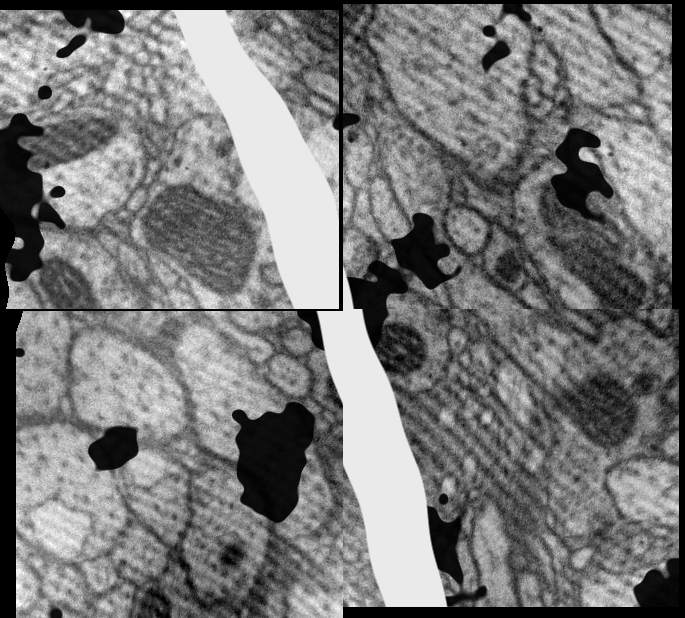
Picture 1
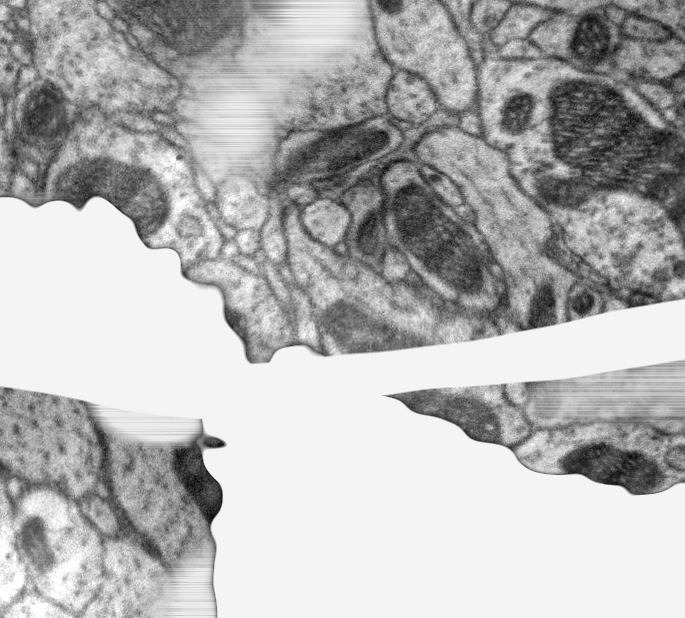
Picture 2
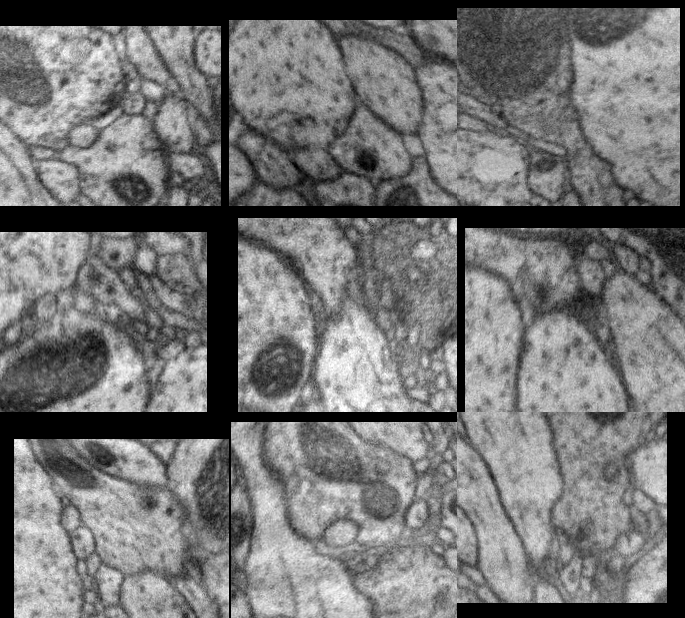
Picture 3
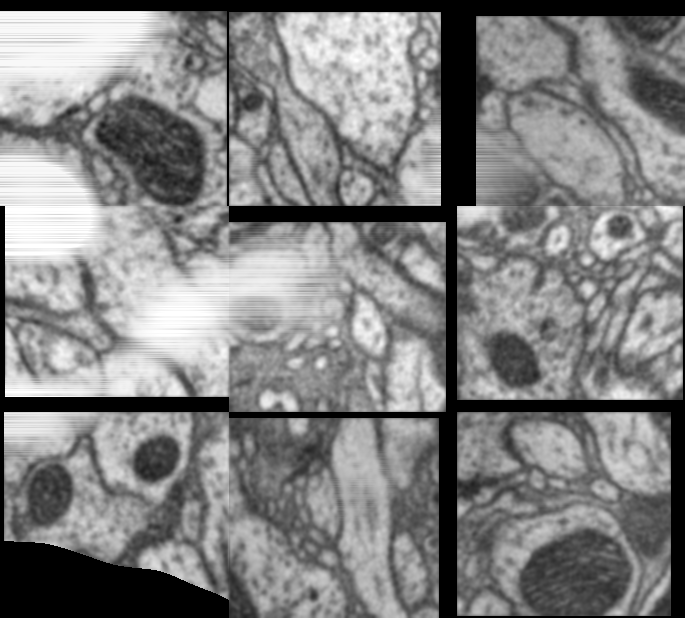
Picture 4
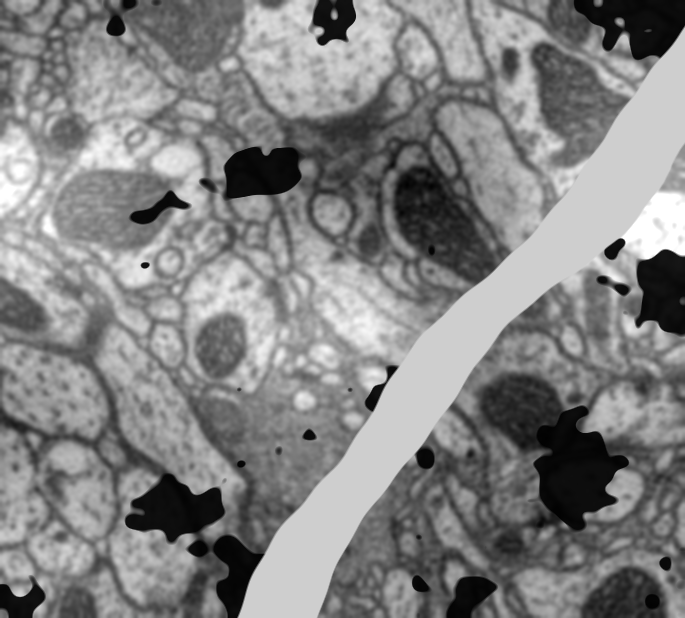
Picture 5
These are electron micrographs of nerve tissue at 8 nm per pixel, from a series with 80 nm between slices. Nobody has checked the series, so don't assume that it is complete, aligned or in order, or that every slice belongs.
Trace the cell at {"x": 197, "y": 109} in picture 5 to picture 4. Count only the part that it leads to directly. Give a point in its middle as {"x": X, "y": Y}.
{"x": 217, "y": 31}

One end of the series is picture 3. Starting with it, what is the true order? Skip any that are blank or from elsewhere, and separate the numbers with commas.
3, 4, 1, 5, 2

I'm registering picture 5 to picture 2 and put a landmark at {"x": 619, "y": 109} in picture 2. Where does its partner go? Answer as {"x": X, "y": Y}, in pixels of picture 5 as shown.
{"x": 596, "y": 80}

